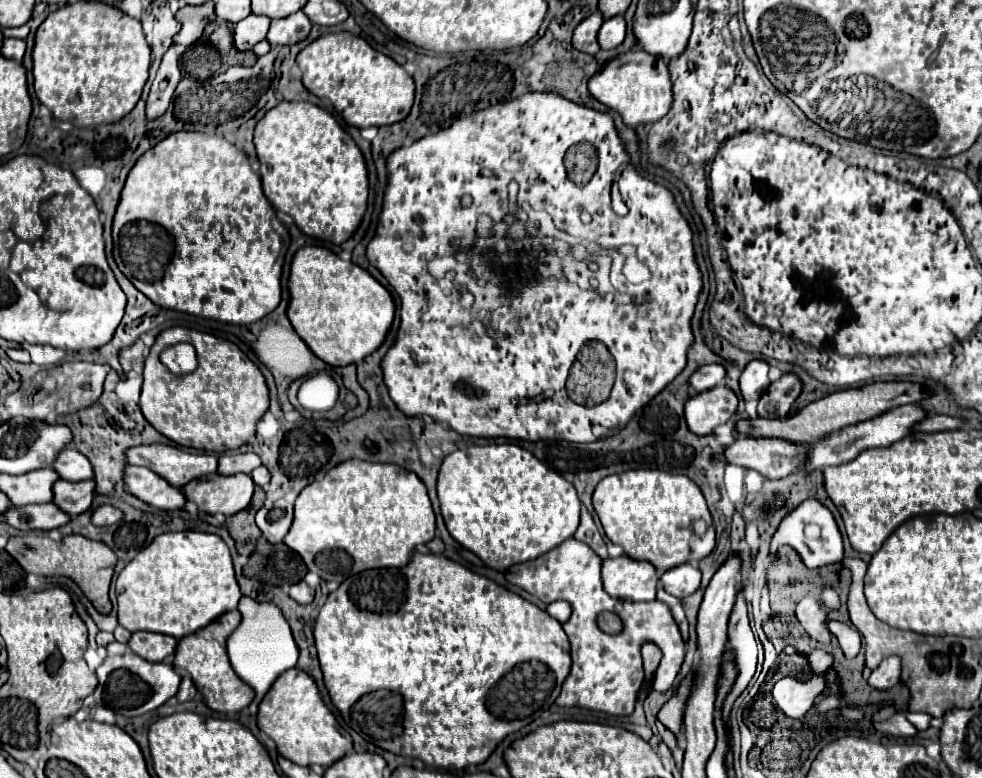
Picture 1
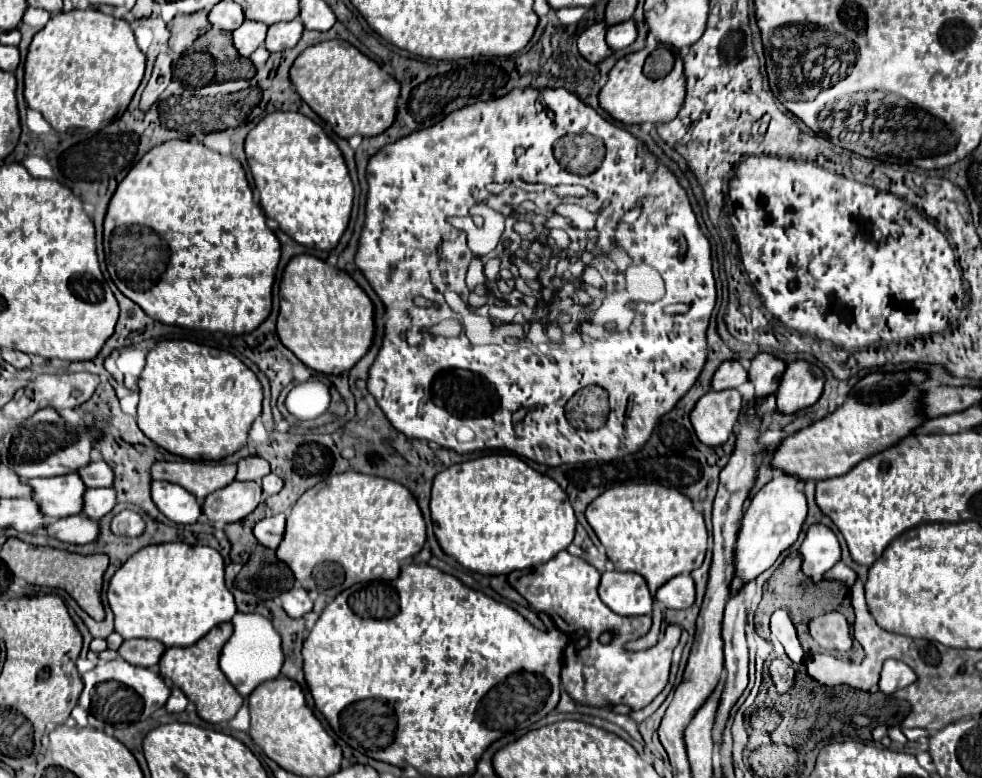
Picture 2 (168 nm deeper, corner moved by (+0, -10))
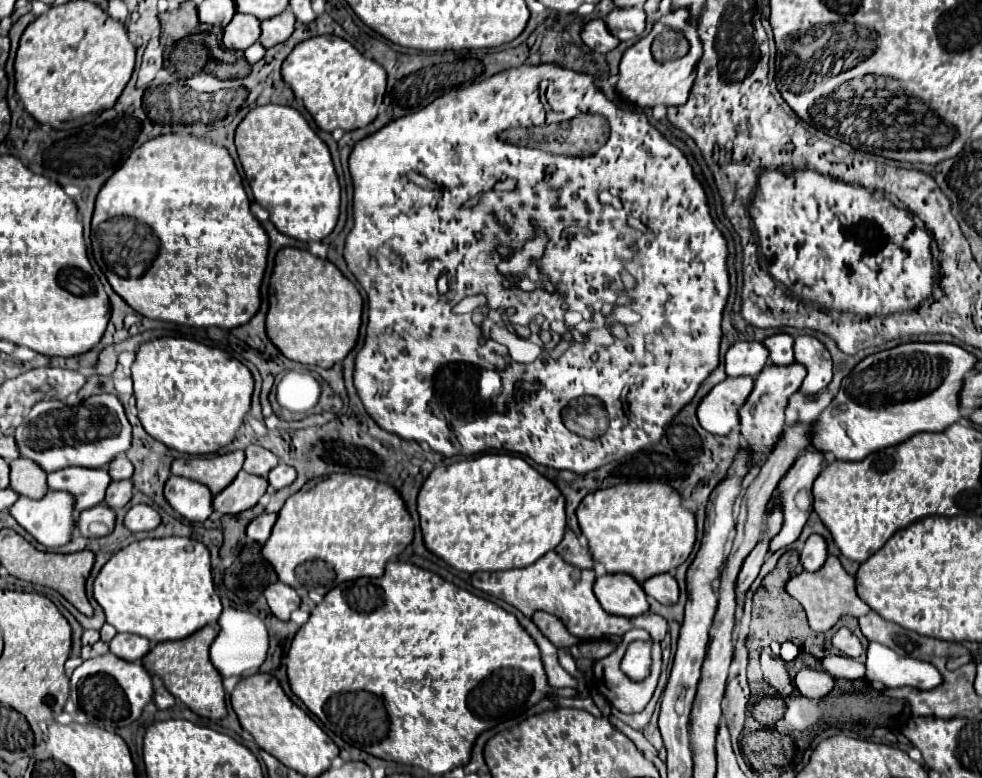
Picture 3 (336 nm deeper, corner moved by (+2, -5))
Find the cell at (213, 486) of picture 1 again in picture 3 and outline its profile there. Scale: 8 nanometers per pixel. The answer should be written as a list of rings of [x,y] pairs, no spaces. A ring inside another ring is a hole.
[[[238,473],[238,477],[212,499],[214,511],[222,515],[236,515],[242,513],[258,503],[258,499],[266,493],[268,481],[258,475]]]

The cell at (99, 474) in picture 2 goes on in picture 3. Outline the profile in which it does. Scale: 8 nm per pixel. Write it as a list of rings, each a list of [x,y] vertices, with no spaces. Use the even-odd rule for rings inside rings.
[[[122,453],[122,455],[114,457],[114,459],[108,463],[106,471],[108,471],[108,475],[110,475],[114,481],[118,481],[118,479],[130,479],[134,467],[132,467],[130,461],[126,459],[126,455]]]

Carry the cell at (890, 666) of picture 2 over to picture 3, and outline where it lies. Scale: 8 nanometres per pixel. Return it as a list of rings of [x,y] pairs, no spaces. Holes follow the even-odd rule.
[[[880,643],[868,645],[866,677],[882,681],[886,687],[912,685],[918,689],[934,689],[942,683],[942,675],[934,665],[900,657],[890,647]]]

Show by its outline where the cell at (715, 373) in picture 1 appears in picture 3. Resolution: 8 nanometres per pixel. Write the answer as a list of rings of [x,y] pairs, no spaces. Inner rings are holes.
[[[740,341],[732,345],[724,357],[728,377],[758,377],[768,361],[766,349],[756,341]]]

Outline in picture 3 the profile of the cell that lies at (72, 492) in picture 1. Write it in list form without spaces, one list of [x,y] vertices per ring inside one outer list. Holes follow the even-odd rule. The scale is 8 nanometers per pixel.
[[[124,479],[124,481],[112,481],[108,485],[104,503],[110,509],[122,509],[130,499],[132,499],[132,485],[128,479]]]

